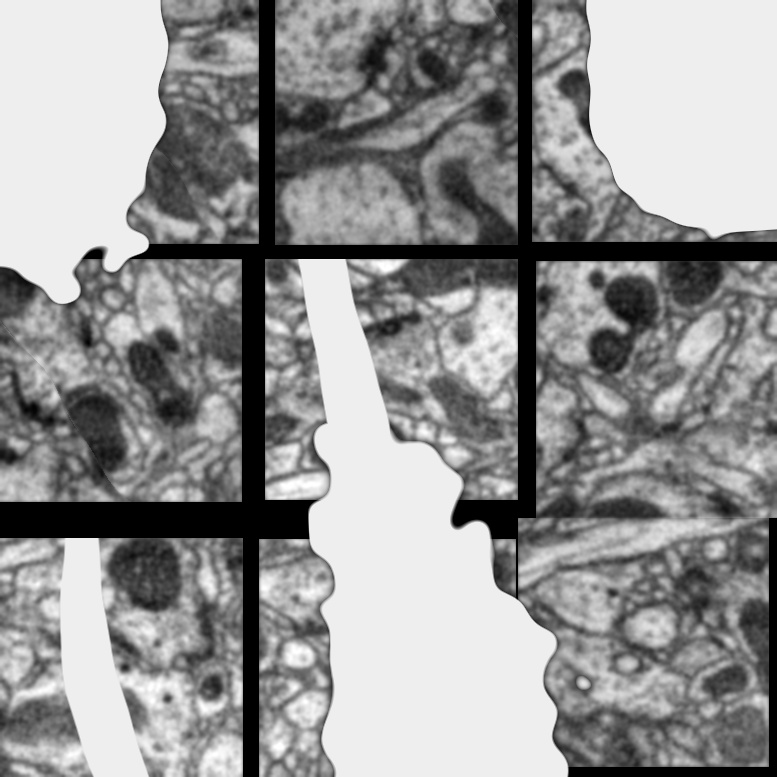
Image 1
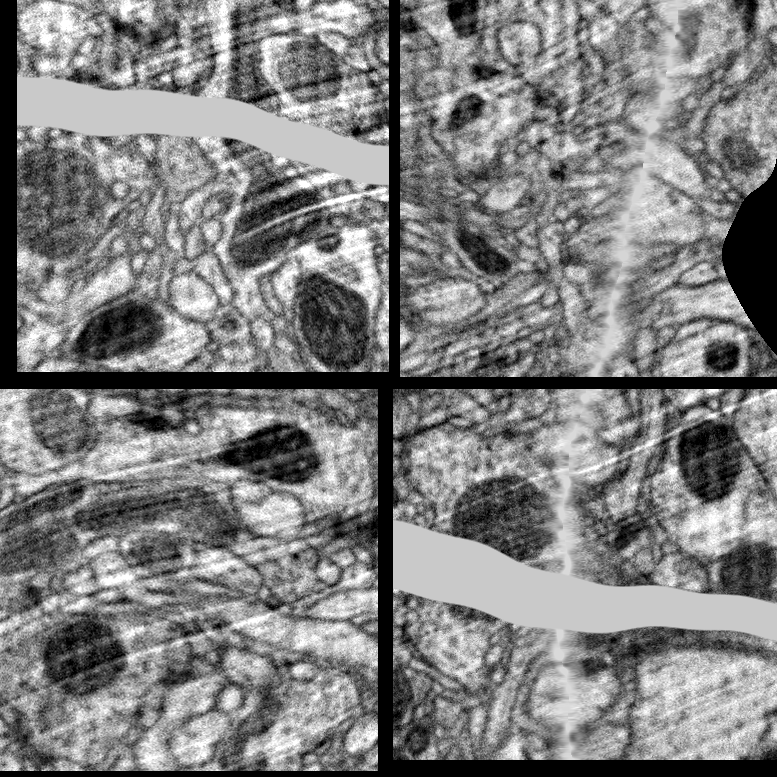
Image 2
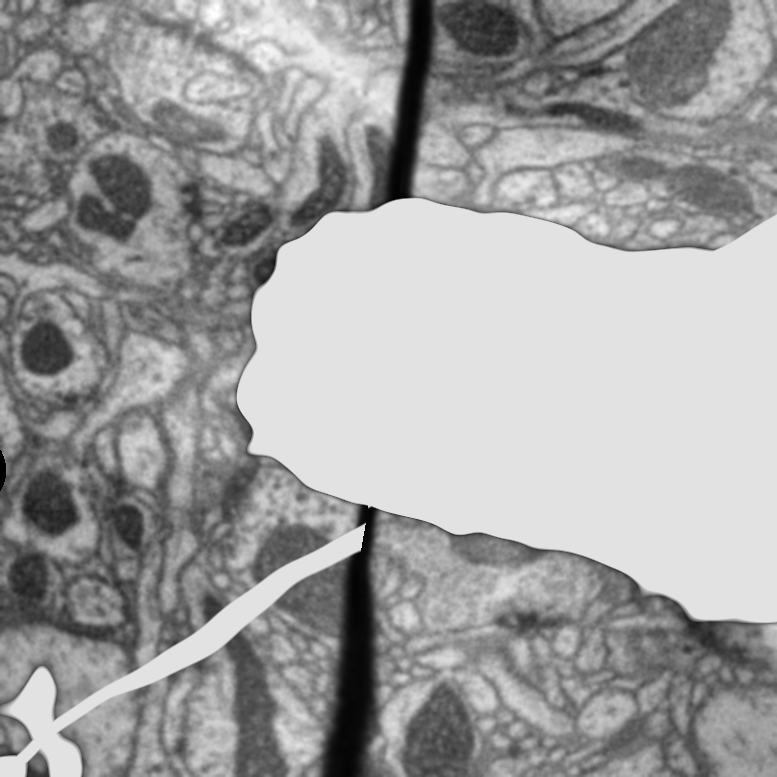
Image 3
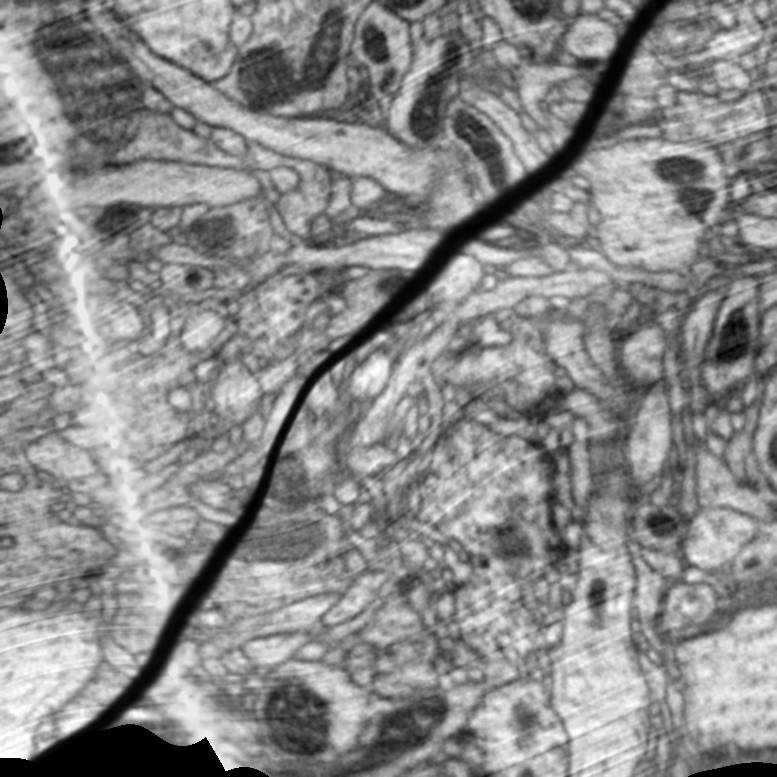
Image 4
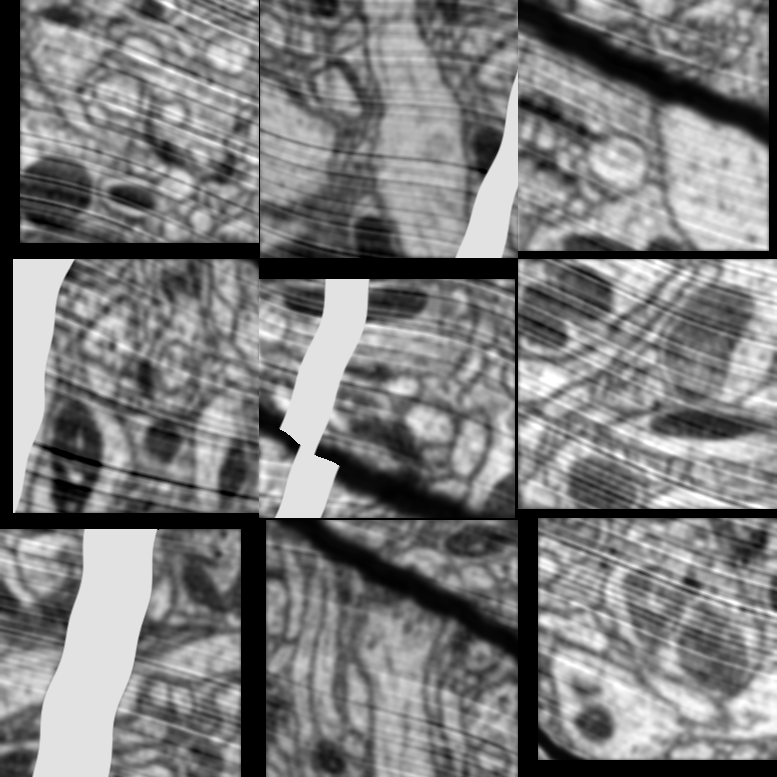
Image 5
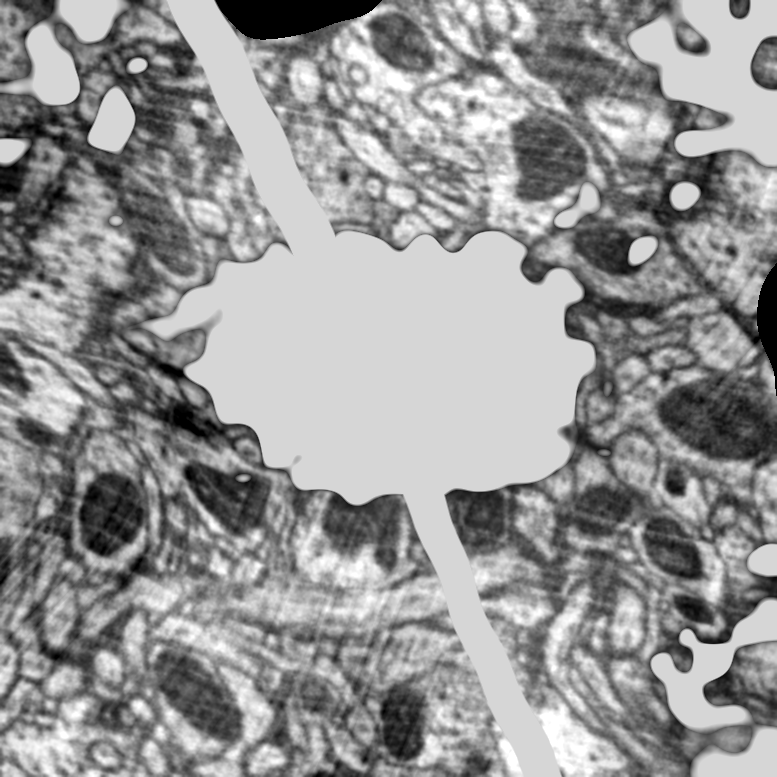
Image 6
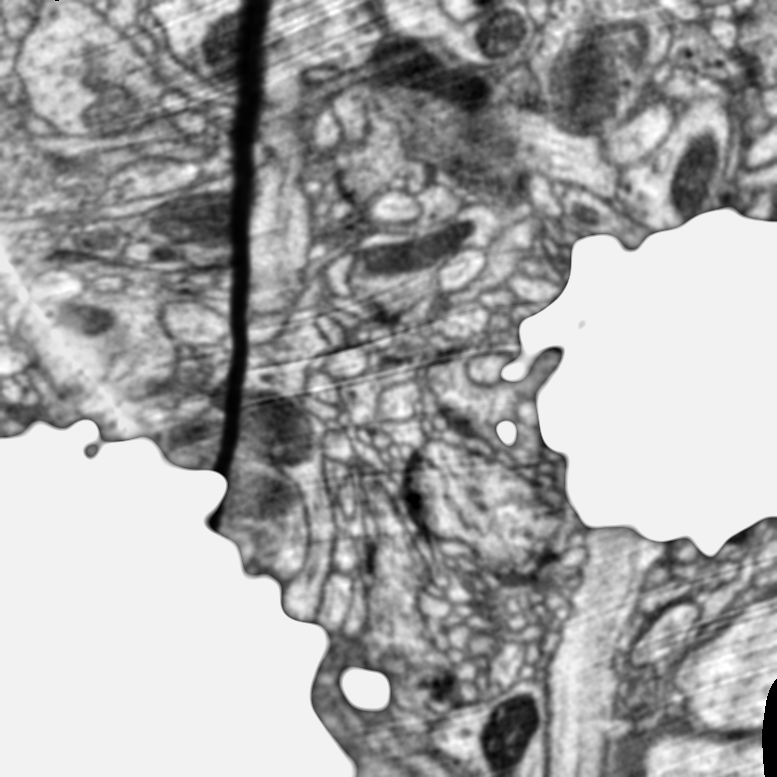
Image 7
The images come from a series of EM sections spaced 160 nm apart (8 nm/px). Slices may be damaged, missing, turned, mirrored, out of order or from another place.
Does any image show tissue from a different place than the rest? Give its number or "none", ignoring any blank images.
6

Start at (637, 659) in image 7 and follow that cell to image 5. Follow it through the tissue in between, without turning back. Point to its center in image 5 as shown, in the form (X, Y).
(344, 98)

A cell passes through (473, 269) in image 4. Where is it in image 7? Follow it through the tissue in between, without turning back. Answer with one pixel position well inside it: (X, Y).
(455, 275)

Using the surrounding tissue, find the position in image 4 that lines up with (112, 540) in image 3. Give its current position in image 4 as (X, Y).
(668, 547)

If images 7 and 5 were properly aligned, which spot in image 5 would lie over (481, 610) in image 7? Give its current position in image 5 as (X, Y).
(505, 24)

